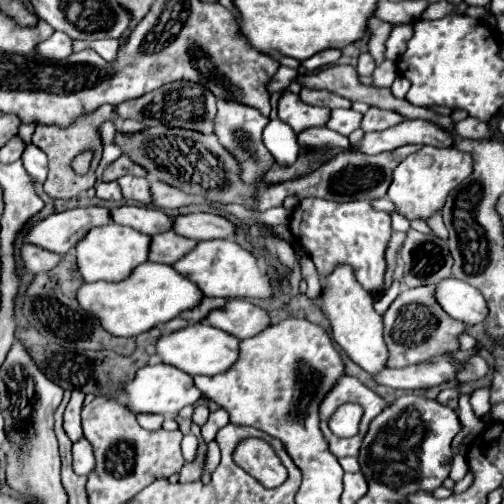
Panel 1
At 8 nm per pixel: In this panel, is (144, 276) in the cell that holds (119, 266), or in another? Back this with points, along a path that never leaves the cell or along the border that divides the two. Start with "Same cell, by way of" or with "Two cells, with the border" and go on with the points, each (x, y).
Two cells, with the border (85, 283), (97, 281), (121, 282), (128, 279), (128, 276), (131, 276), (132, 272), (137, 267), (140, 267), (140, 264), (149, 261)

